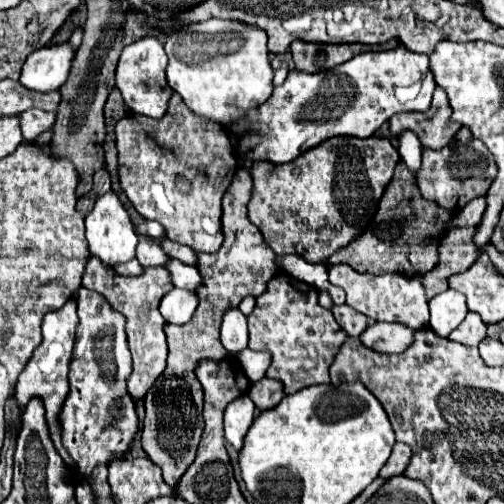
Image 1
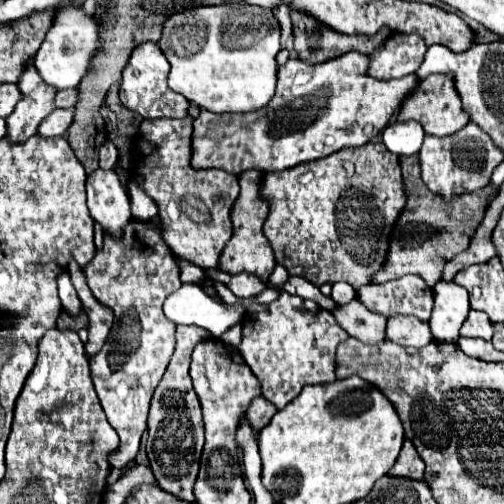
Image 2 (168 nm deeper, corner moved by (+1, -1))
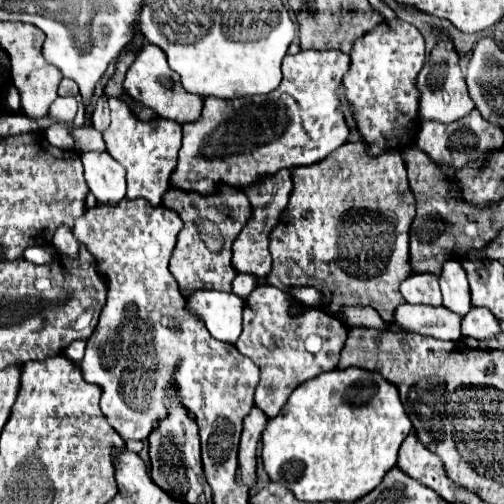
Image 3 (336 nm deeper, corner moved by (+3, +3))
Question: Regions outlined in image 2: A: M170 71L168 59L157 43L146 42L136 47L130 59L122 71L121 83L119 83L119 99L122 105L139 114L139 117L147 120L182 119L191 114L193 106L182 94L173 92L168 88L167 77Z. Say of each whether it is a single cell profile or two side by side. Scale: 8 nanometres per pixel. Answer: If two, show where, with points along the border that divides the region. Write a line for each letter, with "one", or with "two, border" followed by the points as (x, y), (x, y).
A: one

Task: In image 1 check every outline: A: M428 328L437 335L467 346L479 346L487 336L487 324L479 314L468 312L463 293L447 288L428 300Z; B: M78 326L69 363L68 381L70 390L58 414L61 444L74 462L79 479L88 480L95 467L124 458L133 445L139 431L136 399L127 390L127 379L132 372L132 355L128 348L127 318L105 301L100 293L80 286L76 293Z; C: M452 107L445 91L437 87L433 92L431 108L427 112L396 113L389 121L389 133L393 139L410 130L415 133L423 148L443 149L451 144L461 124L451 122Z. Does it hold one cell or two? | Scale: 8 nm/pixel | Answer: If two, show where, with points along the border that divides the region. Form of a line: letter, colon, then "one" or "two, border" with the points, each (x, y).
A: two, border (467, 311), (461, 322), (448, 337)
B: one
C: one

